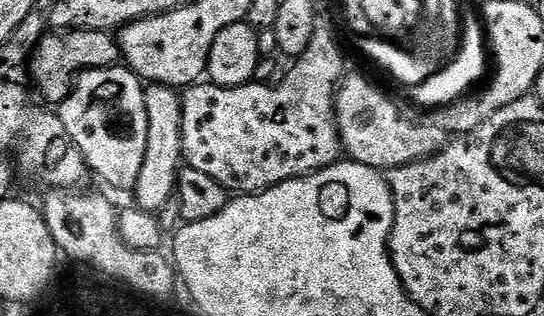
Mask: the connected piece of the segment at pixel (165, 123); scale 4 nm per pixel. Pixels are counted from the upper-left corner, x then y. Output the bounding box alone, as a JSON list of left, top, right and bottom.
[134,84,182,215]

